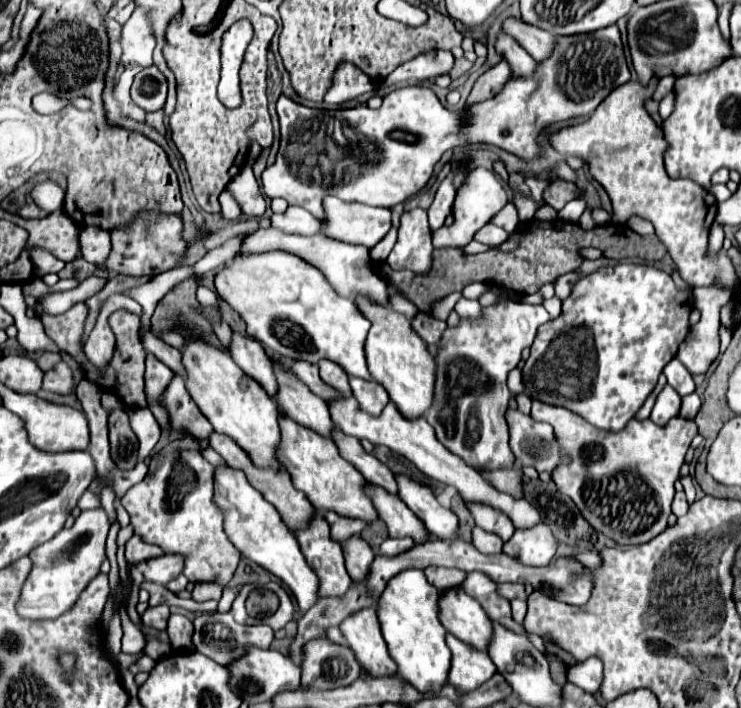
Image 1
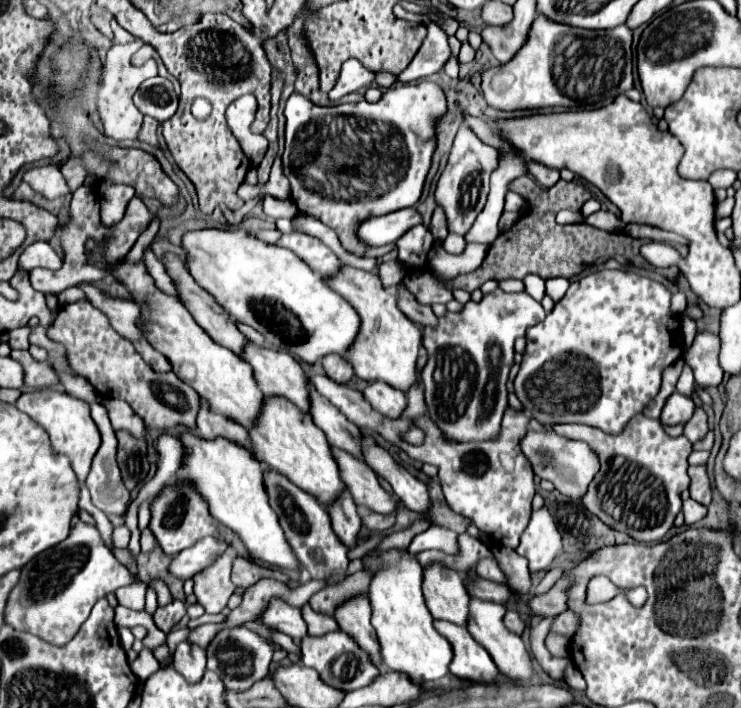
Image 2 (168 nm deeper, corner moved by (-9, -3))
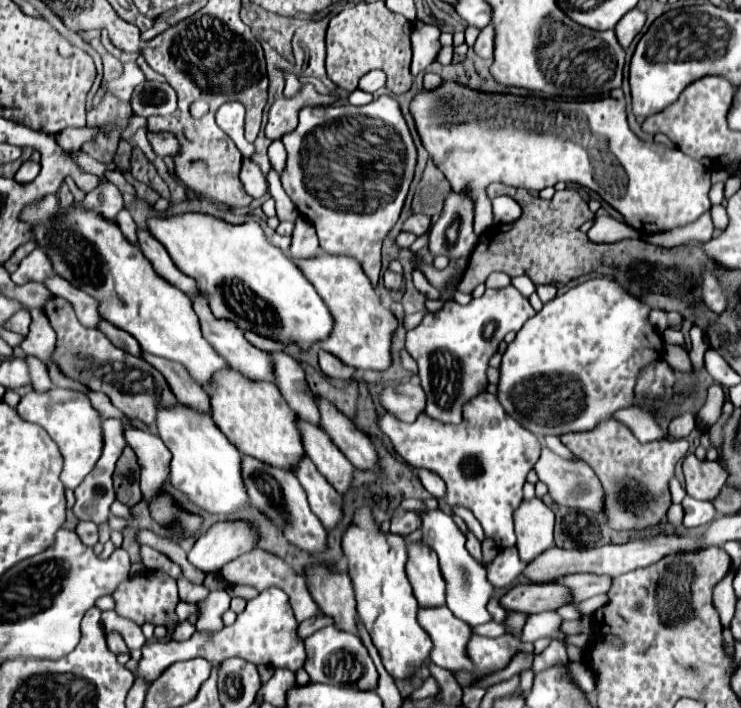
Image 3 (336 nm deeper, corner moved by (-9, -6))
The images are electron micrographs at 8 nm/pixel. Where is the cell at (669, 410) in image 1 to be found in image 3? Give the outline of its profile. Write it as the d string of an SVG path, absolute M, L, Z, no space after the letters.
M684 413L680 417L676 417L670 427L668 427L668 437L670 439L684 439L688 437L688 433L696 427L696 421L694 421L694 415L692 413Z

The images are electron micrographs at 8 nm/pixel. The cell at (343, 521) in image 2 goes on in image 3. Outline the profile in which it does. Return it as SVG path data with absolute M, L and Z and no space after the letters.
M304 457L294 465L294 475L306 491L312 513L318 515L326 529L332 529L342 519L342 497L340 493L318 473L314 463Z

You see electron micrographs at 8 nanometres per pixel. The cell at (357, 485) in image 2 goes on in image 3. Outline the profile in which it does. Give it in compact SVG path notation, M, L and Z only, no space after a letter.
M296 419L296 427L302 437L304 453L312 459L316 469L328 479L328 483L338 493L348 491L354 473L352 463L348 463L348 459L340 453L340 449L320 427L306 423L304 419Z

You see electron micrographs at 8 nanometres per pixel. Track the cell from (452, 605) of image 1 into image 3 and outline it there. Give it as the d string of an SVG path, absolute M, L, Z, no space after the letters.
M424 543L408 545L406 575L420 607L444 605L444 579L440 575L436 553Z

